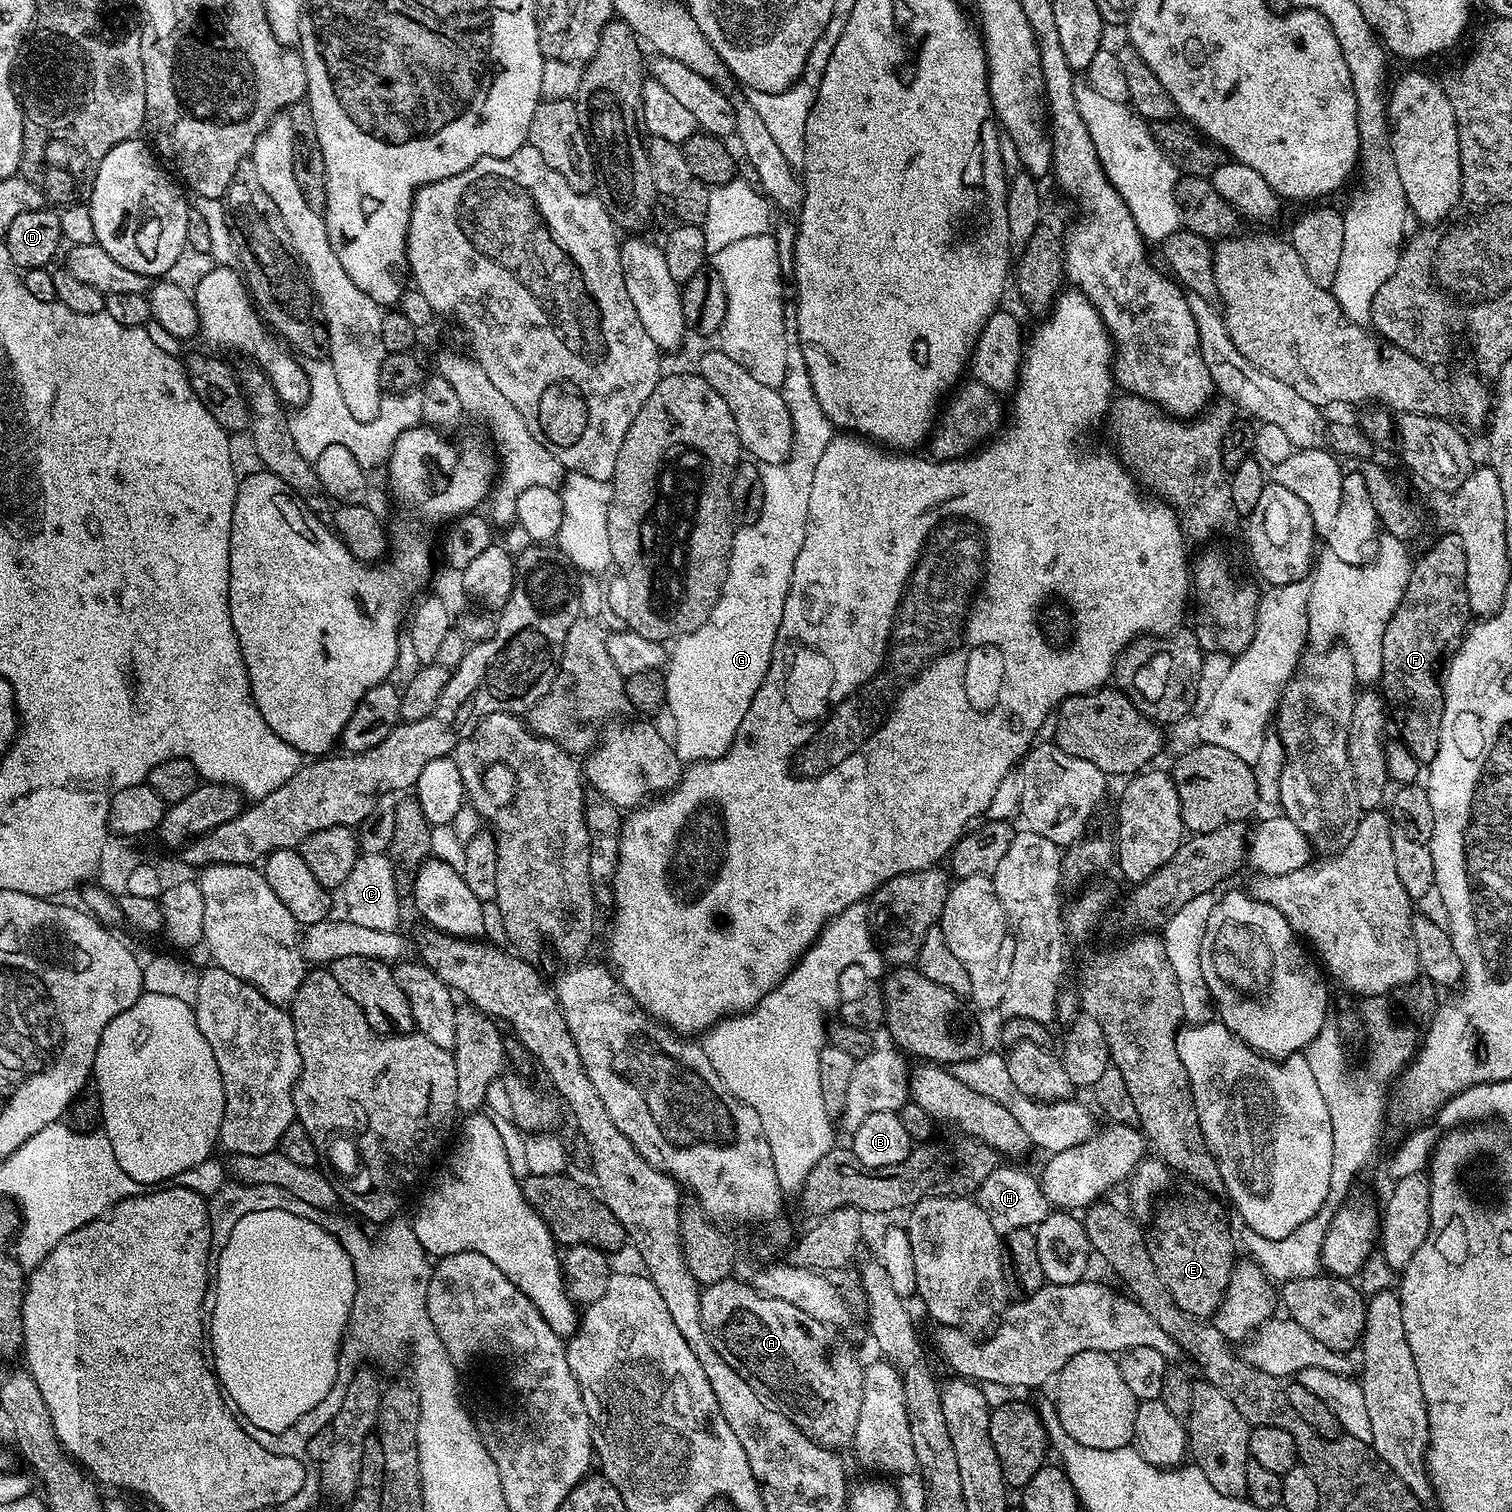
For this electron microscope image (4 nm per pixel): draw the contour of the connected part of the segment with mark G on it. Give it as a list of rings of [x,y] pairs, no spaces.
[[[792,458],[786,466],[764,464],[760,468],[760,477],[764,487],[762,510],[755,520],[735,529],[728,577],[714,610],[705,624],[679,637],[671,645],[673,648],[670,648],[664,678],[664,702],[666,713],[672,719],[671,743],[677,756],[685,761],[688,759],[688,762],[716,760],[724,756],[738,732],[738,726],[742,726],[742,718],[746,718],[746,710],[750,710],[750,702],[762,686],[772,661],[778,626],[782,622],[782,606],[786,602],[790,578],[794,574],[794,558],[798,558],[798,550],[802,550],[810,506],[811,467],[805,464],[804,468],[802,461]]]

